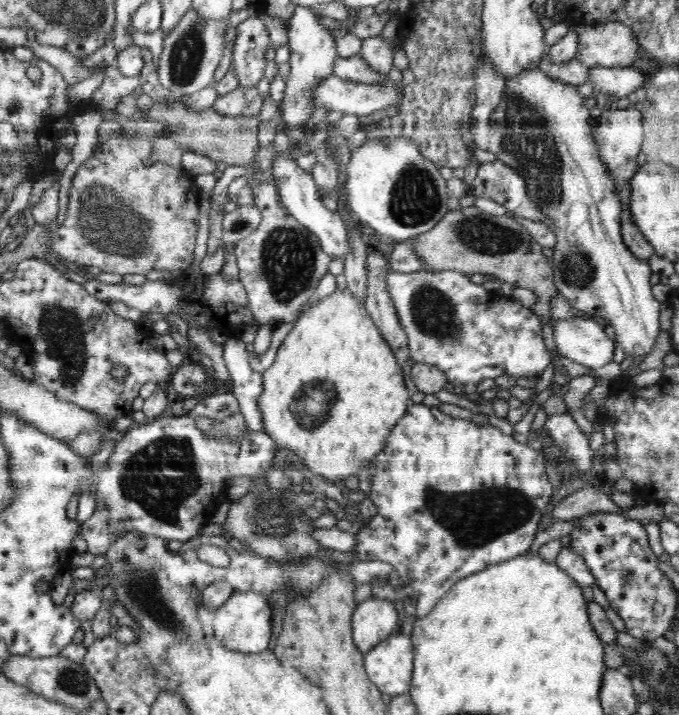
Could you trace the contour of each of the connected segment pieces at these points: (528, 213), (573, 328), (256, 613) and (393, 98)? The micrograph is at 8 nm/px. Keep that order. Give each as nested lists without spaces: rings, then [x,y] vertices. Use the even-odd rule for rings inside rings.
[[[479,163],[472,185],[476,197],[501,204],[516,216],[547,223],[545,214],[528,196],[525,180],[504,163]]]
[[[579,315],[552,323],[553,338],[560,356],[590,367],[592,371],[612,360],[615,341],[590,316]]]
[[[235,591],[224,604],[216,610],[214,616],[214,635],[220,639],[226,649],[240,653],[259,653],[268,648],[272,634],[272,607],[268,599],[258,592]]]
[[[333,74],[324,78],[322,84],[316,86],[316,90],[312,92],[313,104],[315,110],[320,108],[328,109],[330,111],[340,111],[343,115],[350,115],[354,117],[361,117],[364,115],[372,115],[382,111],[385,108],[398,105],[404,96],[396,89],[394,82],[391,80],[392,75],[383,75],[380,82],[372,84],[362,84],[352,81],[342,80]]]

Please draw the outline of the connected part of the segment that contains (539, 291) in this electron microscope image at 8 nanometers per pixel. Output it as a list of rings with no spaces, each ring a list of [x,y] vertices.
[[[475,206],[461,207],[446,212],[446,216],[432,230],[404,243],[413,246],[415,254],[424,263],[424,270],[459,270],[469,276],[476,272],[493,274],[501,282],[532,290],[536,301],[531,311],[540,319],[542,326],[552,321],[550,298],[559,293],[554,282],[553,268],[543,254],[543,247],[515,217],[494,216]]]

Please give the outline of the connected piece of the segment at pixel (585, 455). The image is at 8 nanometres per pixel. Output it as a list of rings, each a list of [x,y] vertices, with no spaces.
[[[570,413],[553,414],[546,419],[545,426],[555,444],[569,456],[569,462],[577,472],[591,470],[593,451],[590,448],[590,436],[582,432]]]

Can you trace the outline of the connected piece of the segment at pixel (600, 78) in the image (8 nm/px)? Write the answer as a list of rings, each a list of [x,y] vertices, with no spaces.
[[[592,67],[586,80],[594,83],[596,93],[612,95],[616,100],[627,97],[645,86],[646,75],[636,67]]]

